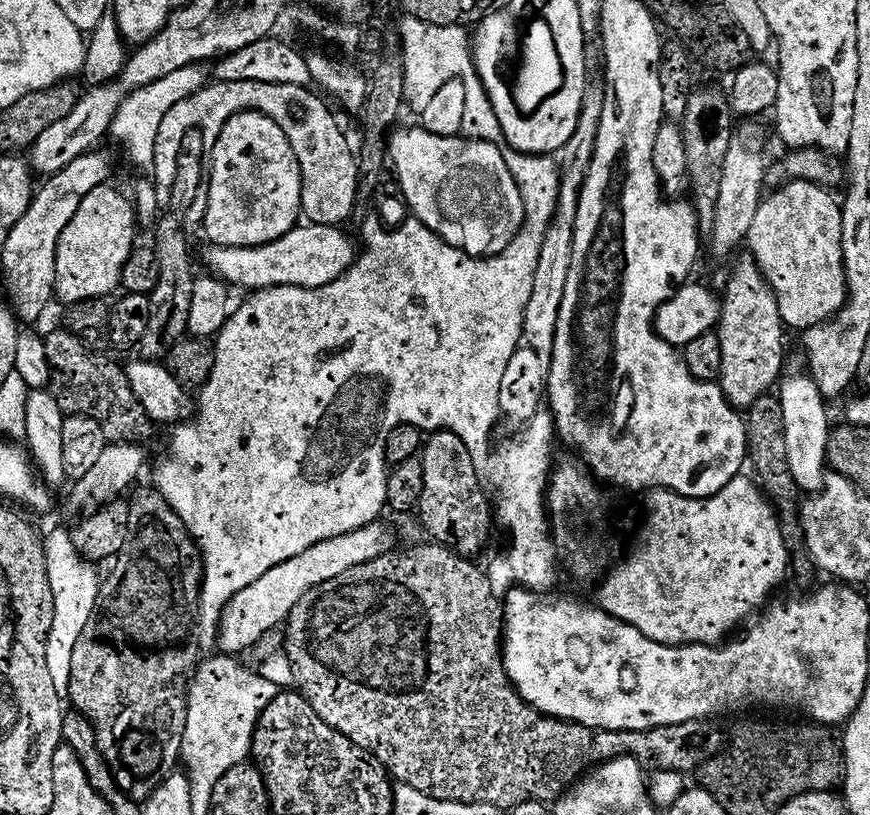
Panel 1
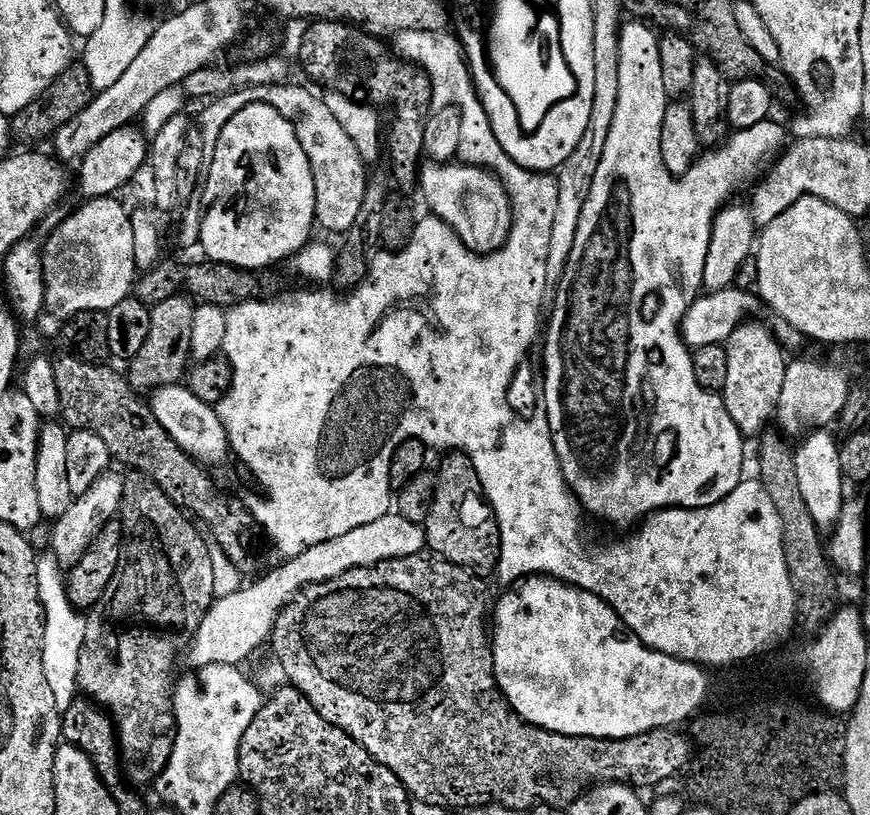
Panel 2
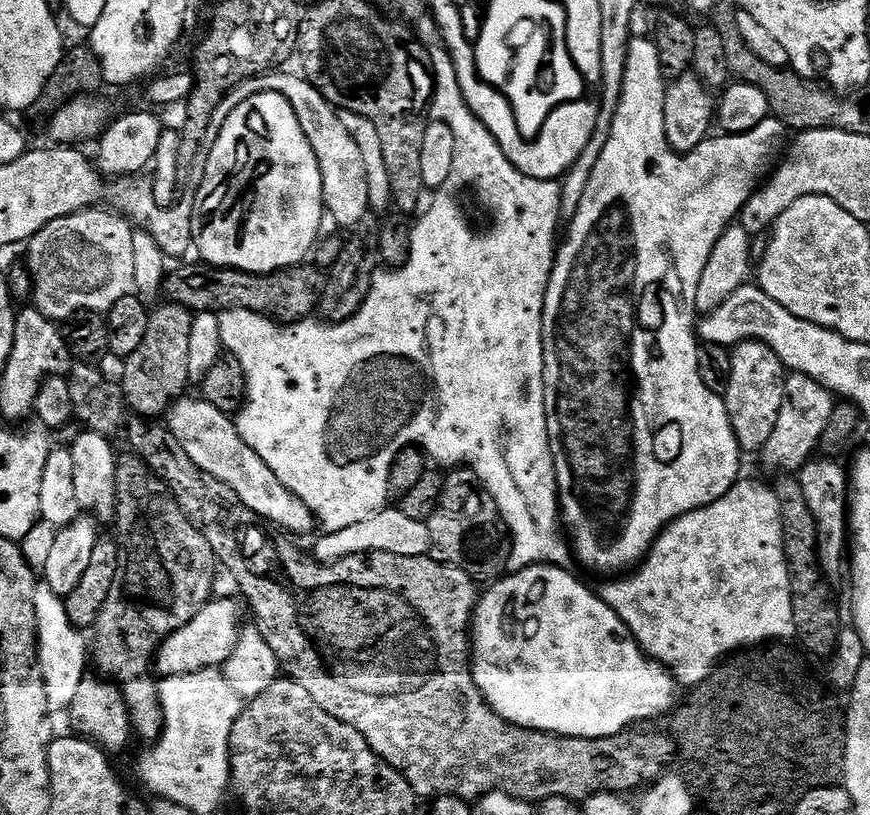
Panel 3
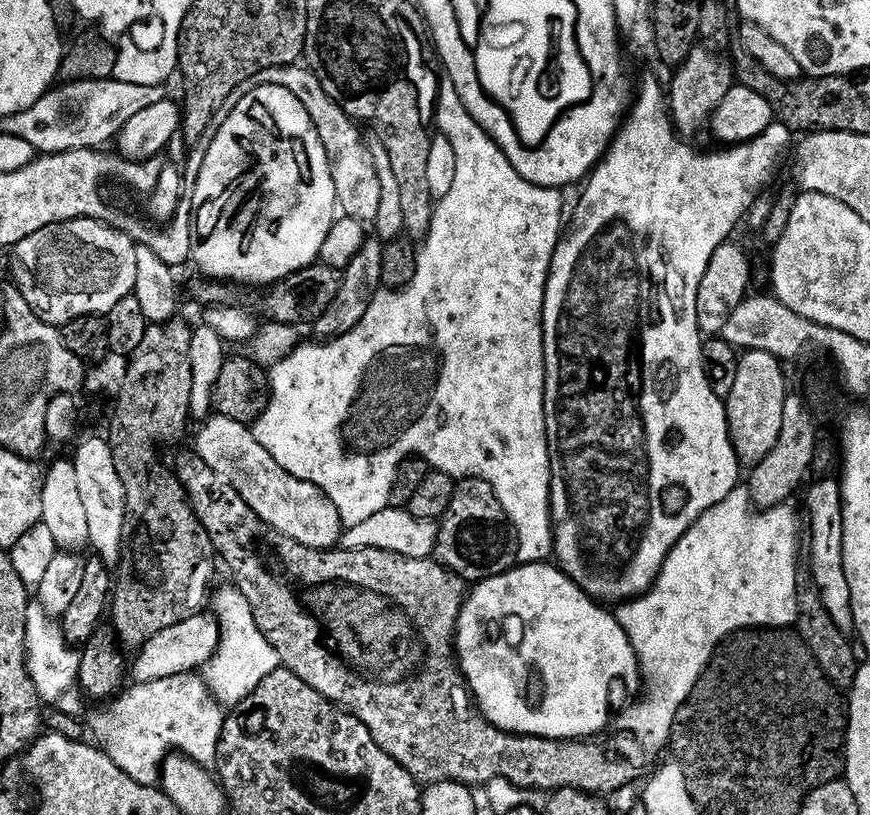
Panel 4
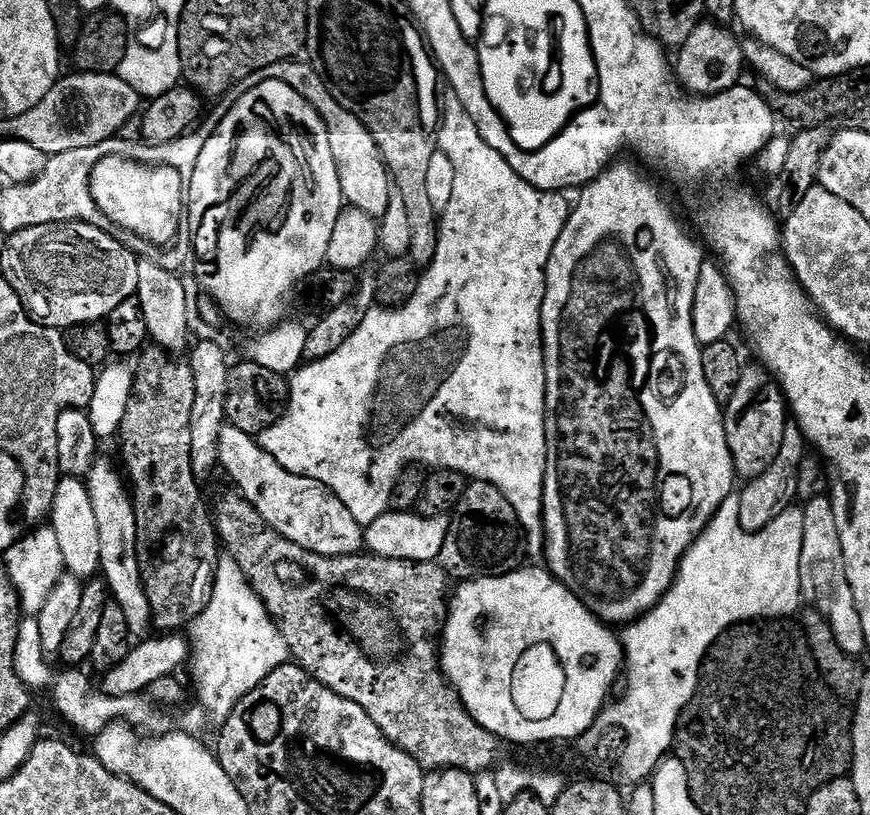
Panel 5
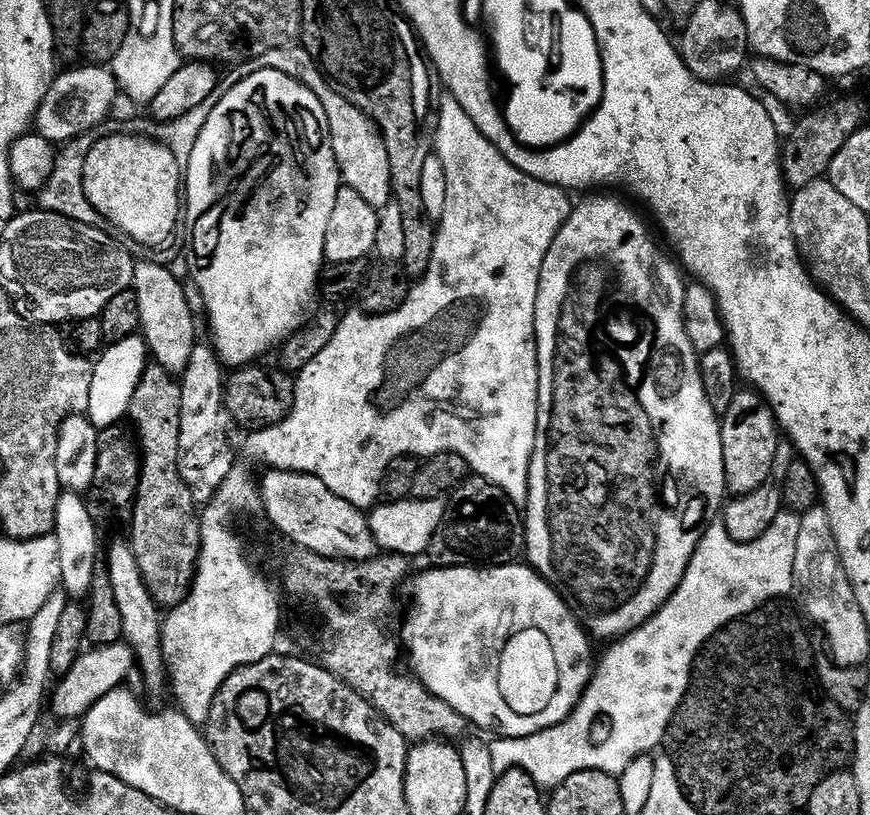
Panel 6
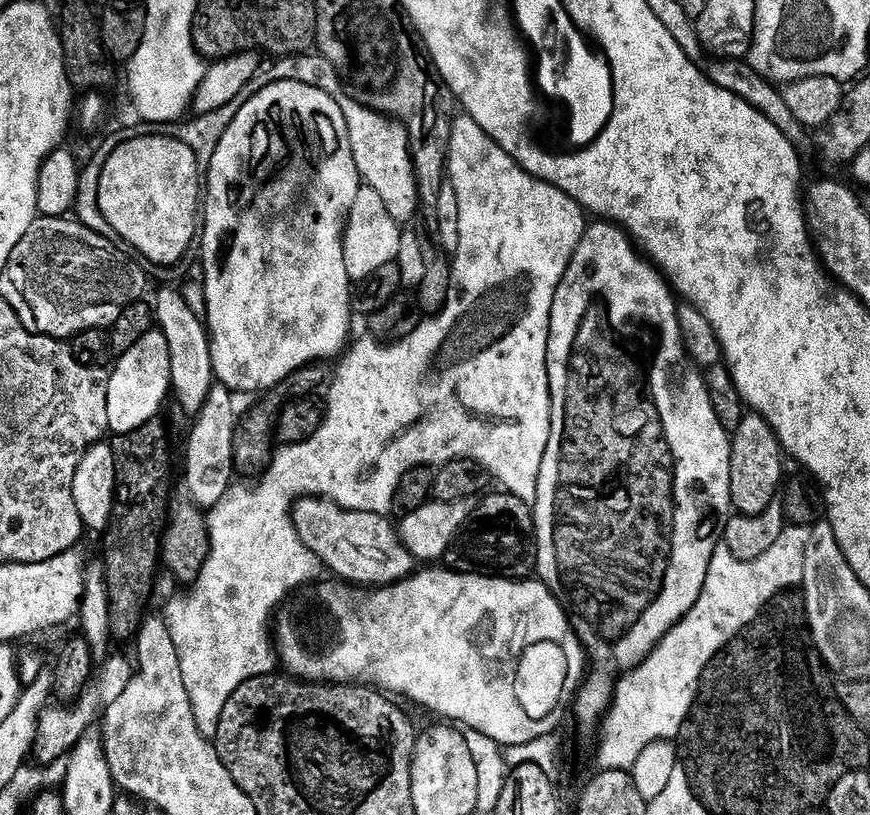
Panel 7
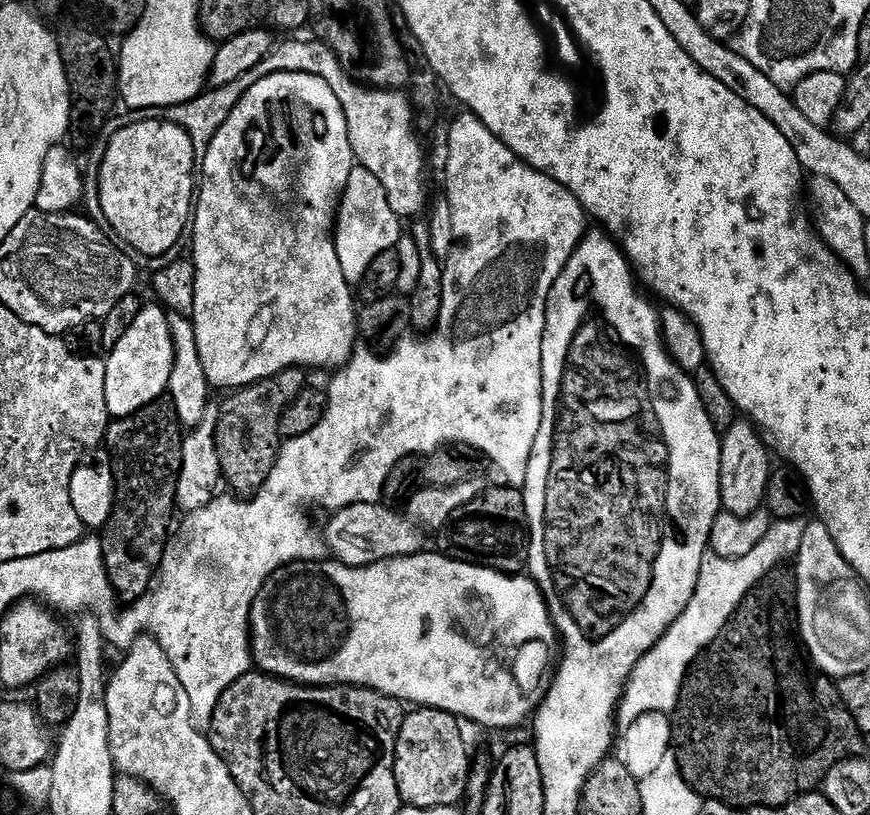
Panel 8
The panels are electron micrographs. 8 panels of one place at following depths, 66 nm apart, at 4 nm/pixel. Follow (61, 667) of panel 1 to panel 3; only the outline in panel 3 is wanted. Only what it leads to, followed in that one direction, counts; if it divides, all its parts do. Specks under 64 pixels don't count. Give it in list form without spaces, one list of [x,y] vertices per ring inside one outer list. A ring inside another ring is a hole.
[[[45,586],[37,587],[32,596],[36,611],[36,639],[38,641],[38,675],[44,682],[49,713],[63,713],[72,703],[78,684],[86,677],[84,666],[90,662],[90,652],[81,633],[73,627],[64,609],[64,600]]]

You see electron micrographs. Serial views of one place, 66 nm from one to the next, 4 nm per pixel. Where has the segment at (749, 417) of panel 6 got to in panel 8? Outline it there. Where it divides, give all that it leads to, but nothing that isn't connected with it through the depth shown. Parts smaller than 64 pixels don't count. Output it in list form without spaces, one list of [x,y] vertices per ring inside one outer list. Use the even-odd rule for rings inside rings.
[[[733,423],[723,433],[720,446],[720,503],[723,511],[732,516],[748,516],[762,508],[768,494],[768,479],[774,471],[773,457],[760,433],[751,423],[740,423],[744,424]]]

